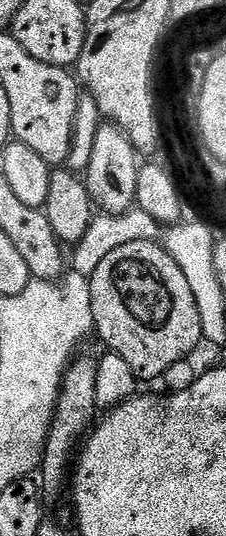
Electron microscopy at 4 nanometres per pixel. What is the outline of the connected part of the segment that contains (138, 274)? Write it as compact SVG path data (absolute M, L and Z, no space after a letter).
M152 240L132 241L115 249L89 277L90 296L92 297L92 313L94 314L94 331L113 354L124 357L128 365L138 374L139 380L161 380L172 365L181 359L190 359L198 343L203 342L200 312L196 307L196 299L192 295L191 286L184 277L183 270L162 247L161 242Z

